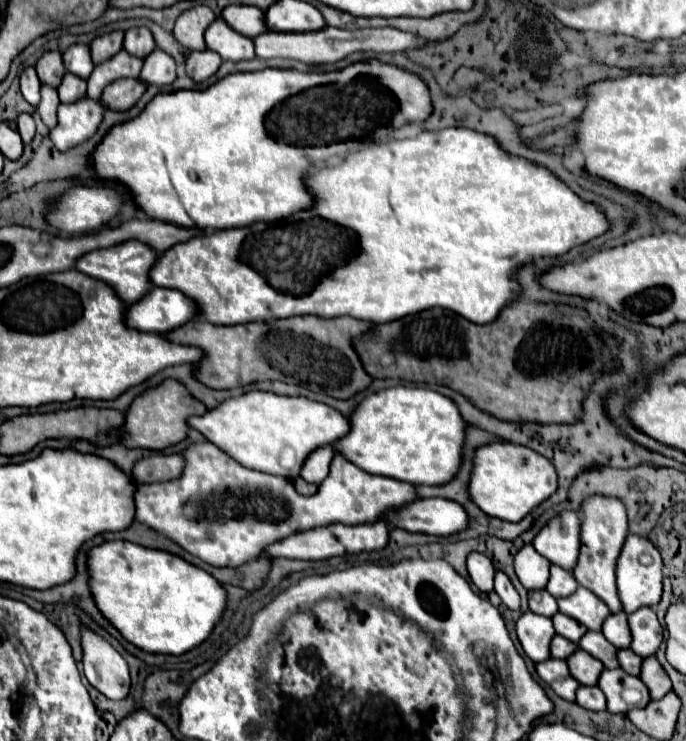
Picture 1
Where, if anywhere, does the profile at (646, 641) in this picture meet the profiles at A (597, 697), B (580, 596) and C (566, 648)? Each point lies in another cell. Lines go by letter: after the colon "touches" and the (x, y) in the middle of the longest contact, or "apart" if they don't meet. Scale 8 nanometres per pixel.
A: apart
B: apart
C: apart

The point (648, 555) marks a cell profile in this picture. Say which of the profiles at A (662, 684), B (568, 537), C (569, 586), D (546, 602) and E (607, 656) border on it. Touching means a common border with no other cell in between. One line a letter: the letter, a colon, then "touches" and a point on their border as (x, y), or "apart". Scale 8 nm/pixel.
A: apart
B: apart
C: apart
D: apart
E: apart

